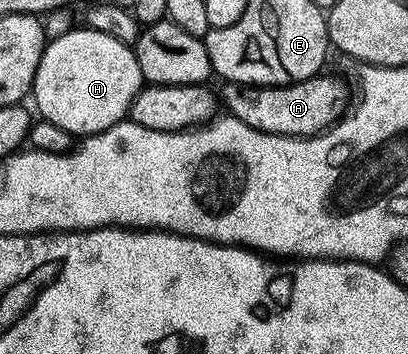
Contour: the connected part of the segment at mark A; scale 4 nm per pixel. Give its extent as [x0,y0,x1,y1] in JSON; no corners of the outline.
[221,74,351,136]

